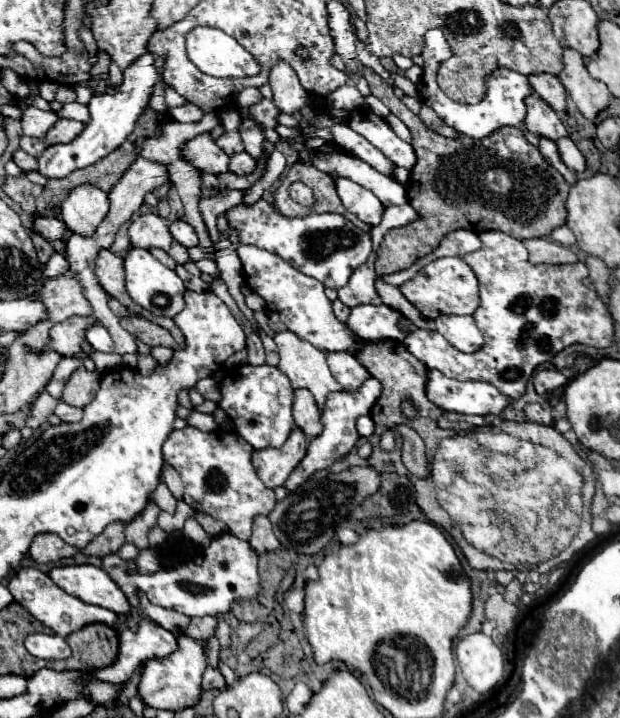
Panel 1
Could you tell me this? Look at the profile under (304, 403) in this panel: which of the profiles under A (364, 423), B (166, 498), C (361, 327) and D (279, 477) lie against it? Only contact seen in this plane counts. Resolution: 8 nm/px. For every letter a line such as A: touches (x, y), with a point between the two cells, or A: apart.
A: apart
B: apart
C: apart
D: touches (302, 431)

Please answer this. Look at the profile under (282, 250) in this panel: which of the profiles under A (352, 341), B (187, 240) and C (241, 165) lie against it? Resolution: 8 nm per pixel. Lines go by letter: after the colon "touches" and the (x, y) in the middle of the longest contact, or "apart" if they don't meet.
A: touches (285, 261)
B: apart
C: apart

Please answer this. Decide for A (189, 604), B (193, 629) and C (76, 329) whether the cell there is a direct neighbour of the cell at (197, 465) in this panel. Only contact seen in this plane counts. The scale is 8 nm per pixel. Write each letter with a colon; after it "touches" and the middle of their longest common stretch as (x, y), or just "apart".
A: touches (238, 537)
B: apart
C: apart

